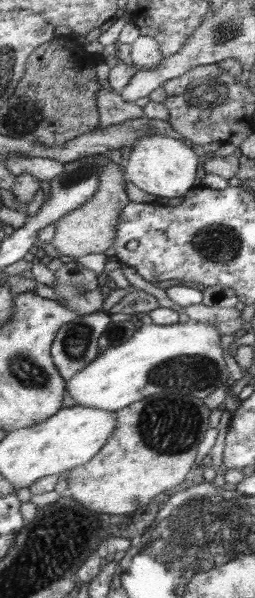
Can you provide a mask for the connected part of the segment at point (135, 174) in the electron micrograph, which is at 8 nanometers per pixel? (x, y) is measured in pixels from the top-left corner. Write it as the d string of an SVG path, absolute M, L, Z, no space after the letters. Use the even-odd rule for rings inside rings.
M147 133L131 145L129 158L124 160L127 180L149 194L163 198L177 198L189 192L195 184L195 176L201 164L201 155L193 152L183 141L167 135Z

